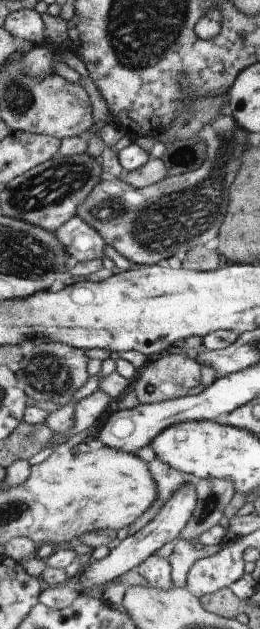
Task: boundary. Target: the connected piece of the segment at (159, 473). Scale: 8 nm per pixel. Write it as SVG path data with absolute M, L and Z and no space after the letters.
M153 457L149 459L153 474L155 477L155 488L157 488L157 500L153 506L143 516L137 518L131 526L128 526L125 535L131 536L143 530L167 504L167 501L184 485L195 485L197 477L184 473L173 468L170 464L163 462L160 458Z

